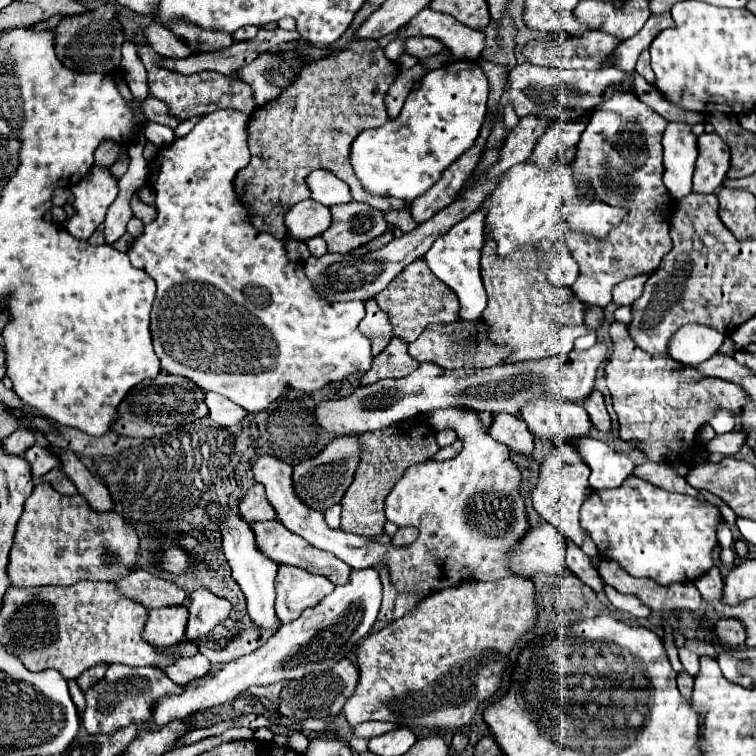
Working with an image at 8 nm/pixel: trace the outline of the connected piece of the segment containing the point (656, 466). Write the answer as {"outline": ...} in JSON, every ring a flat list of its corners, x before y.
{"outline":[[639,463,631,475,637,475,639,479,645,479,657,487,663,487,667,491,685,493,685,495,697,495,697,489,689,487,689,483,677,475,669,465,665,463]]}

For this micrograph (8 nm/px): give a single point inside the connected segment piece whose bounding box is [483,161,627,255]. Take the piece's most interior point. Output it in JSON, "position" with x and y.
{"position":[531,204]}

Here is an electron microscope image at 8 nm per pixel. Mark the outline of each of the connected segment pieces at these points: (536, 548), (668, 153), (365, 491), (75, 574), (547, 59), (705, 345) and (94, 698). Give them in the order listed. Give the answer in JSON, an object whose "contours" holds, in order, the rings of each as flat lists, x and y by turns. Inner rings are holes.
{"contours":[[[549,525,533,527,519,543,511,567,521,575,561,575,565,565,567,539]],[[667,123,663,133,663,183,673,199,691,193,691,177,697,159,697,136,687,123]],[[423,415,411,417,403,423,395,423,381,431,363,433,359,435,359,441,363,447,363,455,361,455,361,463,357,467,355,479,341,499,343,513,341,513,339,529,345,533,357,533,357,535,377,539,383,533,383,525,387,521,385,499,389,491,401,479,407,467,411,467,413,463,431,459,439,451,439,445,435,441,435,431,429,427]],[[37,483,17,523,7,573,13,587,69,587,83,579,115,583,137,567,137,553,139,537,121,515,97,513,81,495,59,495,49,483]],[[589,31,583,39,573,37,567,43,559,39,533,41,523,53,529,63,535,65,561,69,601,69,605,67,605,59,613,55,613,47,617,47,617,43,621,43,621,39,615,39,605,31]],[[689,323,681,327,681,331,675,331,673,339,669,339,669,357,685,365,699,365,713,357,721,343,723,335,719,331]],[[109,665,105,677,99,683,95,683,93,687,89,687,87,693,85,693,87,709,85,709,85,715,83,715,83,725,85,725,87,733,113,735,113,731,119,731,121,727,129,727,129,723,143,723,145,719,149,719,149,715,153,711,153,703,157,703,157,699,161,699,163,695,173,695,173,691,181,691,181,685,175,685,161,669]]]}

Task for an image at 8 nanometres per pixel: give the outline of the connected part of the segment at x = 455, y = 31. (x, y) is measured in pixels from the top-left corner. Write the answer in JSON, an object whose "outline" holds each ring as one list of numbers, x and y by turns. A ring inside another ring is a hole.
{"outline":[[427,7,425,11,421,11,421,15,413,17,405,27,401,27,399,37,385,47,387,59,395,61,403,53,403,41,411,35,435,37,457,59,471,59,471,61,475,61,481,55,483,43,485,43,485,33,483,31,473,31,473,29,465,27,463,23,459,23,457,19,453,19,445,13,431,11]]}

